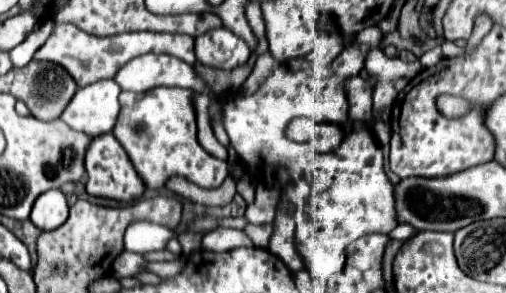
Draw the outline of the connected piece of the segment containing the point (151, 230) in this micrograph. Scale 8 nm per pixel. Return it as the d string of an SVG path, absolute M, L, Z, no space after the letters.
M136 221L126 229L124 237L124 249L136 251L136 253L148 253L164 249L168 239L174 233L168 227L150 223L150 221Z

